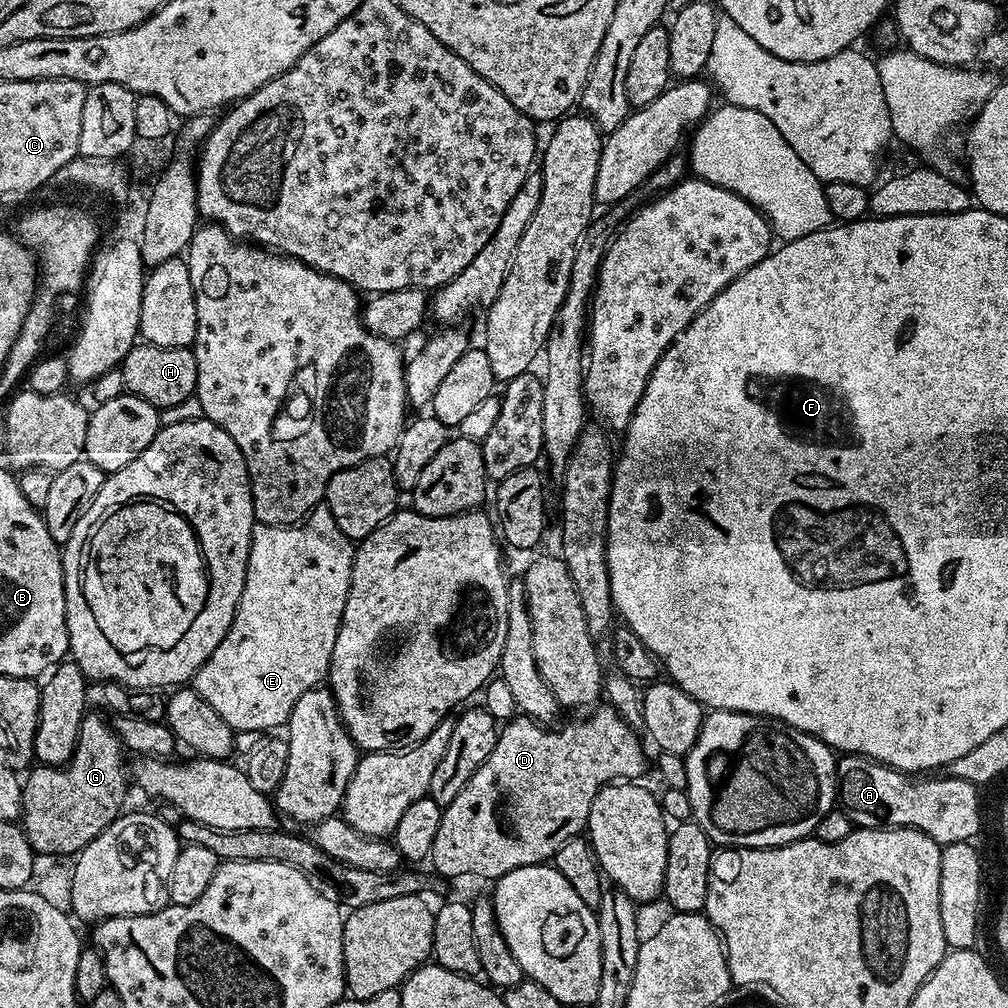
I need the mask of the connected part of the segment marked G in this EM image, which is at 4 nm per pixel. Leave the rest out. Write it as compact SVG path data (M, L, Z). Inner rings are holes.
M96 710L85 711L76 749L66 764L36 766L23 777L19 819L37 855L77 855L125 811L128 784L130 788L126 764L124 768L126 749L116 729L100 715Z

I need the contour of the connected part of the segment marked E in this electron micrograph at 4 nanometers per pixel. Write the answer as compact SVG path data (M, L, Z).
M326 506L313 508L298 524L257 523L253 528L248 569L232 625L194 677L198 695L214 706L217 714L236 732L268 734L279 724L280 727L287 725L294 702L327 677L355 561L353 541L338 530L338 522L334 522L334 514L330 514Z

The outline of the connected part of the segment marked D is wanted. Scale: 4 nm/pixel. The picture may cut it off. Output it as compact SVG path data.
M603 707L588 714L593 716L565 728L556 726L549 730L523 714L507 721L499 729L496 745L486 762L462 786L462 794L443 809L430 864L444 876L485 876L489 882L495 882L515 868L551 861L567 840L581 835L587 829L590 806L600 789L613 782L639 781L648 764L638 732L615 708Z

